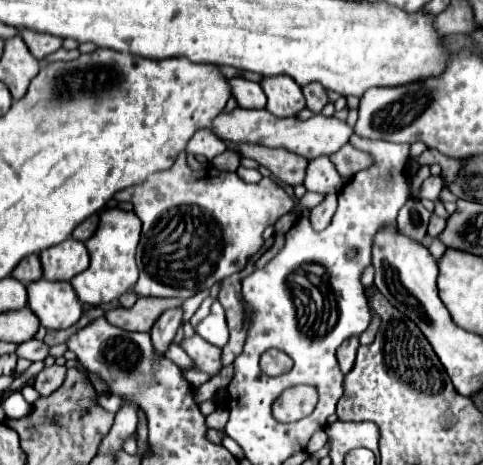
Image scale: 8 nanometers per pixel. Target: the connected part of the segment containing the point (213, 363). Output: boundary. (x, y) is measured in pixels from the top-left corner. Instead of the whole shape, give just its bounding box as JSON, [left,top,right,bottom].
[181,335,221,375]

